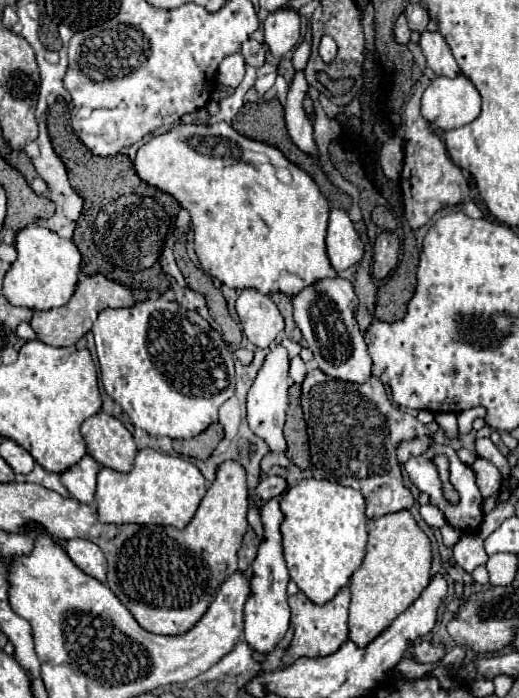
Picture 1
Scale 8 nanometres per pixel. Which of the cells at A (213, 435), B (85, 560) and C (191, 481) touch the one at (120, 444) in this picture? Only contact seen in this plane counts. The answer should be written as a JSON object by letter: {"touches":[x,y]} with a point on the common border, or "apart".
{"A":"apart","B":"apart","C":{"touches":[122,471]}}

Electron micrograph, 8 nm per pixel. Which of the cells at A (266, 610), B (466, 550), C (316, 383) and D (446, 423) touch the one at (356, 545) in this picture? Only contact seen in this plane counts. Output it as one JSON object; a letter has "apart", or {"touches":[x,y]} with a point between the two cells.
{"A":{"touches":[280,538]},"B":"apart","C":{"touches":[355,489]},"D":"apart"}

